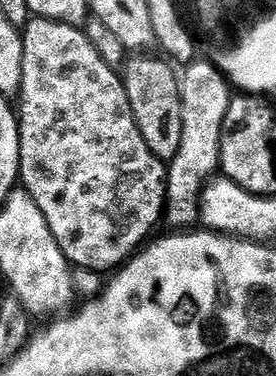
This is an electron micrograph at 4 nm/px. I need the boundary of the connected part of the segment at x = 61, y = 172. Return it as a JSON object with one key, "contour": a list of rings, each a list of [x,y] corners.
{"contour":[[[35,17],[27,22],[22,34],[23,75],[17,94],[19,181],[33,195],[33,203],[41,207],[57,247],[76,270],[118,270],[139,252],[164,216],[167,165],[149,151],[149,143],[145,143],[133,119],[122,76],[97,55],[82,28]]]}

